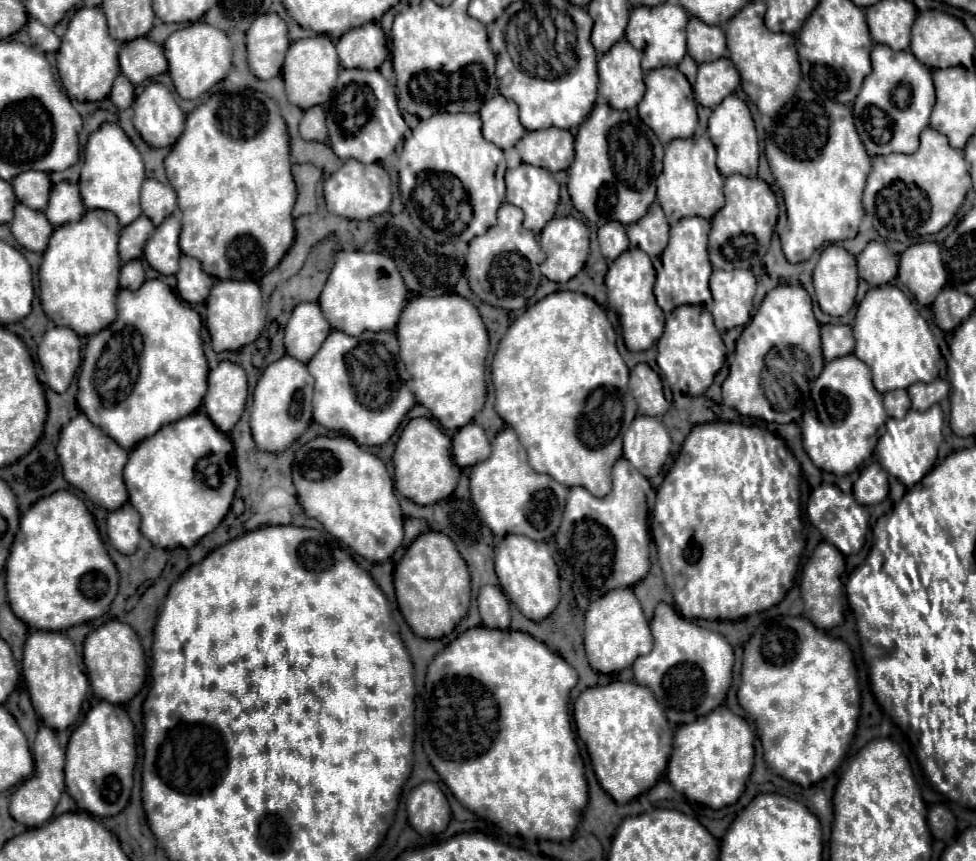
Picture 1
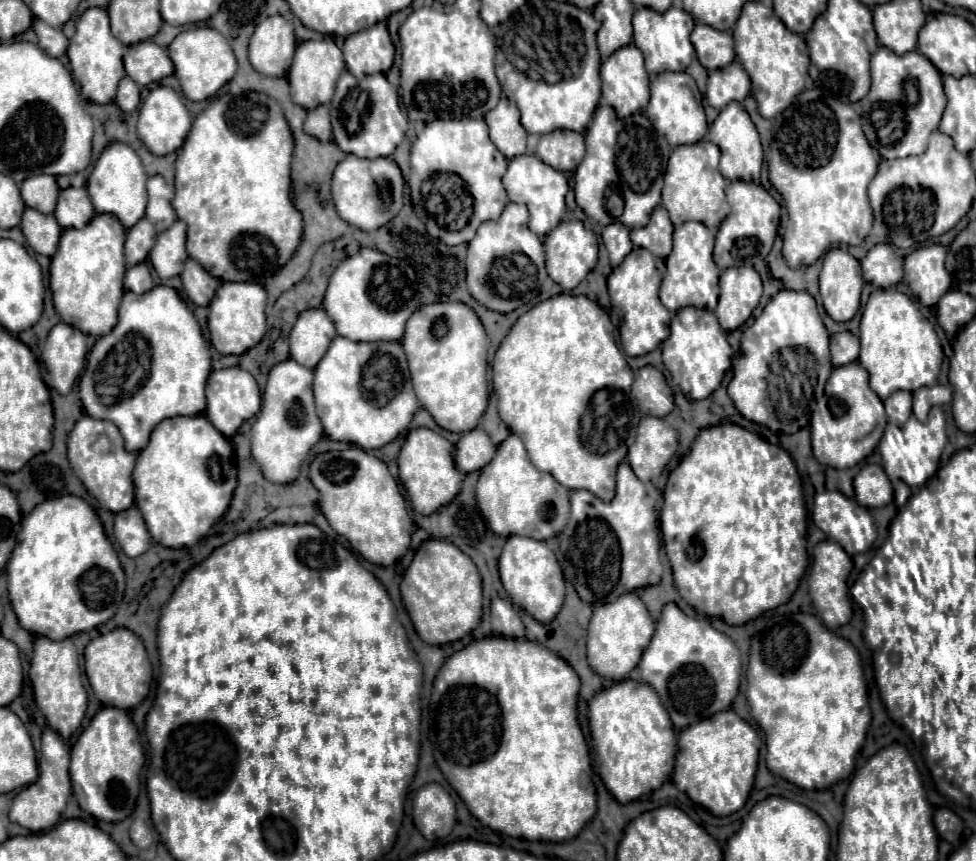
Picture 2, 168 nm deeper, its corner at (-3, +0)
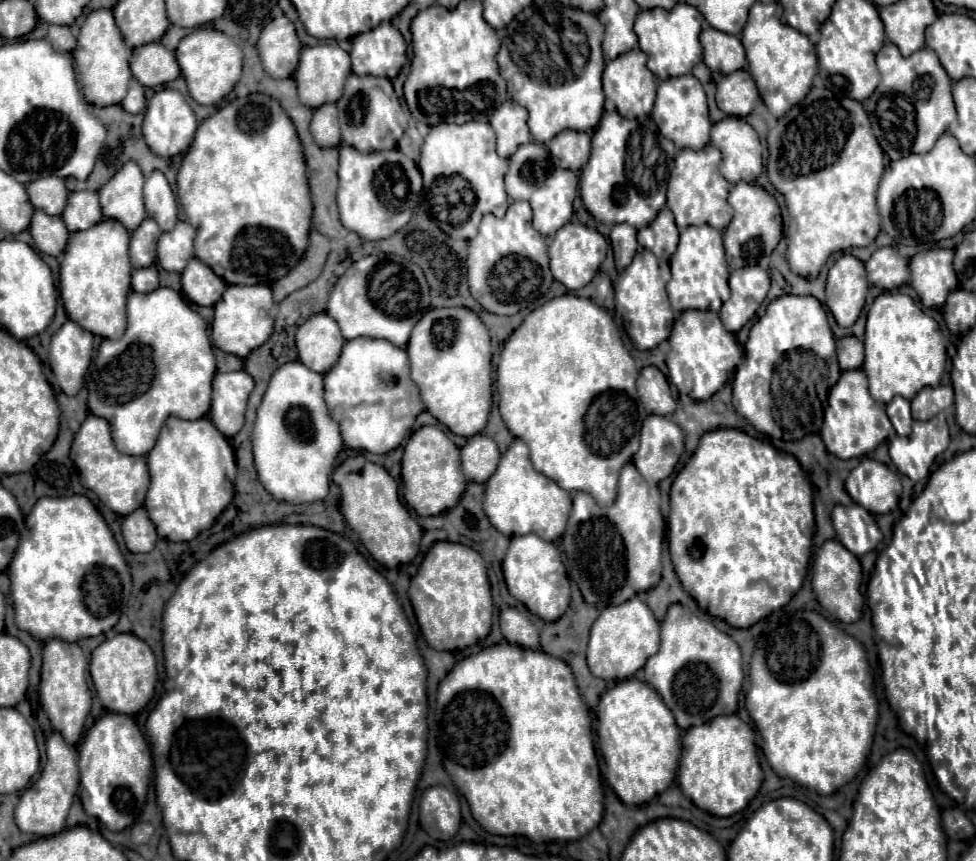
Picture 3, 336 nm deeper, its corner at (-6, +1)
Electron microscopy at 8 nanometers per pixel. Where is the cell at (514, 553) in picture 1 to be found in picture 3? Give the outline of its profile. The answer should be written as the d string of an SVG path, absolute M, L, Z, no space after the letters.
M535 533L513 537L503 559L503 575L509 593L543 621L557 621L569 607L569 579L559 549Z

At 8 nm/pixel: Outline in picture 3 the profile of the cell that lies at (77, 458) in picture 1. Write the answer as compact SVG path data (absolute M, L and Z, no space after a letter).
M89 415L81 429L75 435L75 441L71 445L71 459L81 471L81 485L91 489L105 507L109 507L117 515L133 513L133 509L139 509L145 501L145 493L149 487L149 471L145 457L133 457L123 455L115 449L111 439L109 423L103 417Z

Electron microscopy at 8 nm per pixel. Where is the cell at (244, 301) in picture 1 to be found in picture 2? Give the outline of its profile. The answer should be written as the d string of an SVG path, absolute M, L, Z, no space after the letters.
M222 282L208 306L208 328L212 346L220 354L244 354L254 348L266 332L266 290L256 282Z

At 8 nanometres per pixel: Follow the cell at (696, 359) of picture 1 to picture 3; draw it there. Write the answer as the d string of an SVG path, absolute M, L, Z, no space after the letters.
M723 303L715 309L685 309L673 325L669 345L671 351L667 355L667 367L671 383L689 395L691 399L709 399L723 387L743 357L743 349L739 347L733 333L725 331L719 311Z

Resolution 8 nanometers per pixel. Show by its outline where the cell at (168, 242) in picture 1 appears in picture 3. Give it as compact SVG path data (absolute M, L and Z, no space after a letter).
M179 221L169 233L163 233L157 243L157 261L165 271L185 269L187 261L193 257L195 229L187 221Z

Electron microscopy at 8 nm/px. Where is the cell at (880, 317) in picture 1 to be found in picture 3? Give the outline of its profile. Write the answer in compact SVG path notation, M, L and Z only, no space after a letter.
M884 291L873 301L865 327L865 363L869 393L879 403L889 403L895 395L913 399L923 387L937 387L945 371L947 353L939 325L925 315L909 295Z

